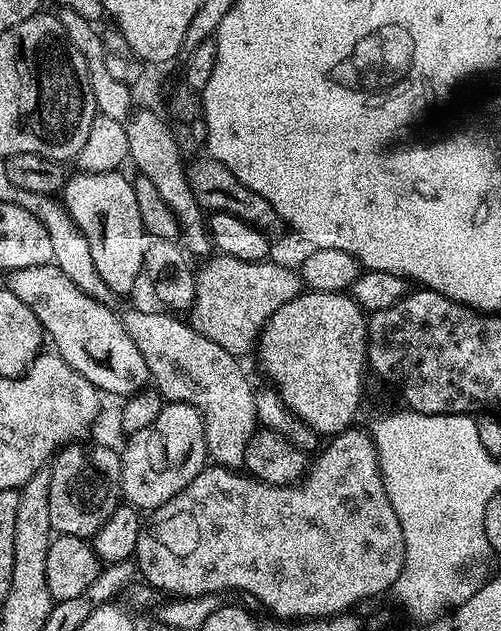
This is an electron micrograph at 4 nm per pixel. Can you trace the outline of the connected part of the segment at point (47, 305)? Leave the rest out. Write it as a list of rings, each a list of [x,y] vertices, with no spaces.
[[[53,271],[53,276],[40,276],[36,280],[36,300],[34,307],[38,322],[44,328],[47,339],[52,340],[51,347],[76,372],[81,372],[101,393],[109,392],[123,398],[139,393],[149,383],[150,377],[146,358],[142,358],[142,350],[134,346],[134,338],[123,329],[121,317],[111,308],[88,297],[76,288],[74,282],[60,271]]]

